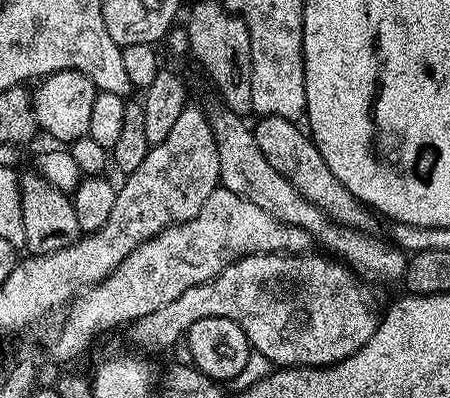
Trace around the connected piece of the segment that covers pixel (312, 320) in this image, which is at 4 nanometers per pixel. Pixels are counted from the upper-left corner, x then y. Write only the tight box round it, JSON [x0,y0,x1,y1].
[131,251,378,367]

